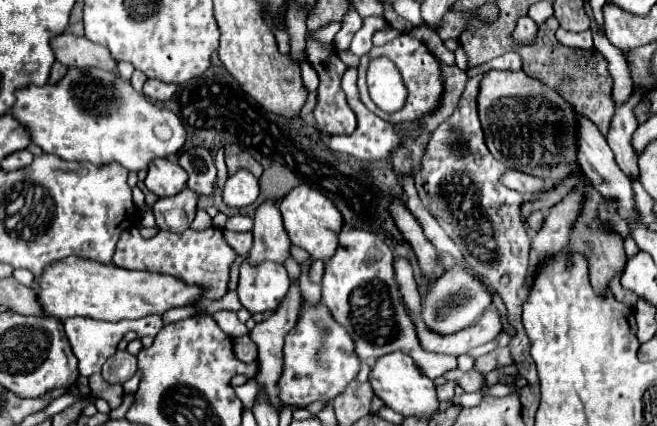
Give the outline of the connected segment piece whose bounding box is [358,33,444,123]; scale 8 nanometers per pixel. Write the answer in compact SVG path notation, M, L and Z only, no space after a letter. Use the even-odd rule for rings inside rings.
M400 33L400 37L396 37L396 41L390 41L390 43L386 43L386 45L382 45L382 47L372 47L370 55L360 57L360 65L358 65L358 91L360 91L362 103L364 103L370 111L374 111L376 115L380 115L380 117L382 117L384 121L388 121L388 123L402 123L402 121L414 121L414 119L418 119L422 113L434 111L434 107L438 107L438 103L440 103L444 85L442 85L440 65L438 65L438 61L432 57L432 53L428 51L428 47L426 47L420 39L416 39L414 35L410 35L410 33ZM382 55L384 55L384 57L390 57L390 59L398 65L400 75L404 77L404 83L406 83L406 87L408 87L408 101L406 101L406 105L404 105L400 111L396 111L396 113L384 113L384 111L370 99L368 87L366 87L366 69L368 69L368 63L370 63L372 57L382 57Z

